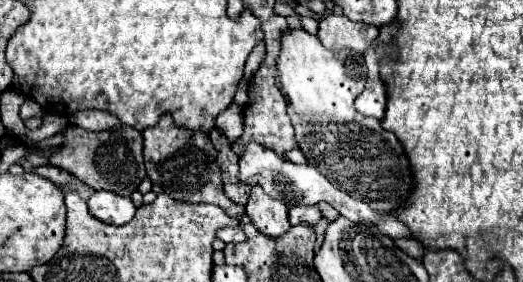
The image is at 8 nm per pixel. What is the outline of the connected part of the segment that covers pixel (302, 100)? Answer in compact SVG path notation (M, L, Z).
M287 28L287 32L283 34L275 81L289 100L287 114L295 128L299 148L307 156L309 164L313 164L321 174L329 176L329 180L333 180L337 188L349 192L351 196L357 196L359 200L365 200L371 208L377 208L379 212L391 212L395 208L405 206L415 186L415 180L411 176L411 164L405 154L405 148L397 140L397 136L393 132L383 130L377 118L361 116L353 106L355 98L365 86L363 72L365 72L365 62L363 56L357 52L349 52L349 50L337 54L329 52L327 48L323 48L317 36L305 32L303 28L295 28L295 30Z

